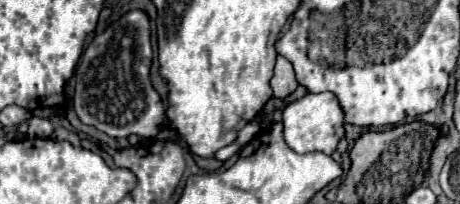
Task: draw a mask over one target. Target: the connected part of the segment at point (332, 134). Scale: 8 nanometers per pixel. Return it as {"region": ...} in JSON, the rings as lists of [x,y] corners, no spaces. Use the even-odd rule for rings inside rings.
{"region":[[[330,91],[308,93],[284,109],[282,125],[284,125],[284,139],[292,151],[296,153],[322,151],[326,155],[332,155],[340,139],[344,137],[344,111],[336,95]]]}

